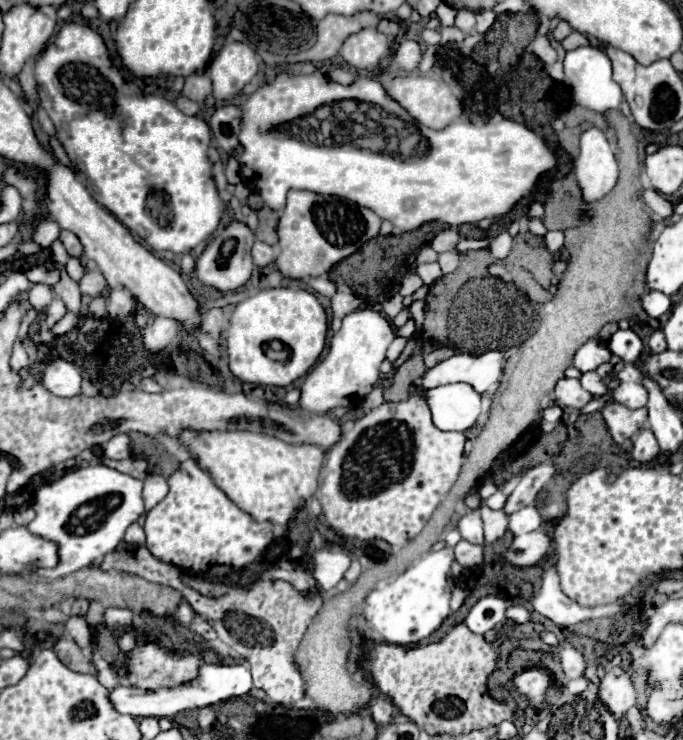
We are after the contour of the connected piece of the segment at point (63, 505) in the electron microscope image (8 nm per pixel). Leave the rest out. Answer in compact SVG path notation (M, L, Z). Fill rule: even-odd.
M96 464L96 466L70 470L60 480L54 480L54 482L38 488L36 502L34 502L36 518L26 528L34 536L40 536L58 546L58 564L54 568L36 566L32 570L32 574L36 578L56 580L56 578L66 576L68 572L76 572L94 562L100 562L108 552L112 552L122 542L126 528L144 514L142 486L144 484L140 480L136 480L128 474L122 474L104 464ZM90 502L98 502L98 504L96 504L94 518L84 520L84 526L88 528L88 532L86 534L74 534L74 532L70 534L66 528L70 522L70 516L74 514L76 508L80 508L82 504L90 504Z

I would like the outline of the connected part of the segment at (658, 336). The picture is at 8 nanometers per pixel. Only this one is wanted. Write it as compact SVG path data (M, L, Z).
M656 330L656 332L650 336L648 346L650 346L650 350L652 350L654 354L664 352L664 350L666 350L666 338L664 338L664 332L662 332L662 330Z

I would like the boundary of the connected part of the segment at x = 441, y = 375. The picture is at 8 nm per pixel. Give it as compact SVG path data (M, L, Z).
M486 350L482 354L454 354L452 358L426 370L426 374L420 378L418 392L434 388L438 384L466 382L474 386L476 392L484 394L486 390L500 384L506 360L508 352L504 350Z

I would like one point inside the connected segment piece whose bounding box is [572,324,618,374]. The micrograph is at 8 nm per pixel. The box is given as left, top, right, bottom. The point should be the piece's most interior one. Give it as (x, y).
(593, 353)

